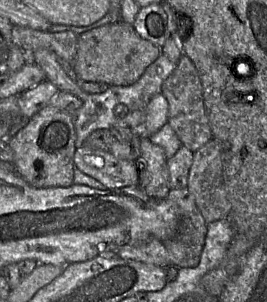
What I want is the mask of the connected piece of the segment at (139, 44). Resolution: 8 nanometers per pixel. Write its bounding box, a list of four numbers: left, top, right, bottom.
[72,19,161,86]

